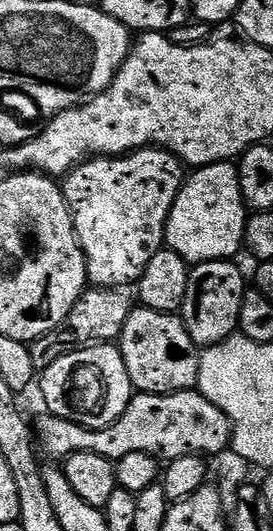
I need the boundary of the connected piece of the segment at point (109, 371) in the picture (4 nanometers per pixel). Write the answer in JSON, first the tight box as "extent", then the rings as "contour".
{"extent":[37,343,133,431],"contour":[[[110,343],[80,347],[61,357],[61,361],[53,361],[49,369],[41,372],[37,387],[43,390],[46,410],[50,414],[94,431],[116,423],[125,413],[133,394],[129,369],[125,369],[123,355],[118,346]]]}

